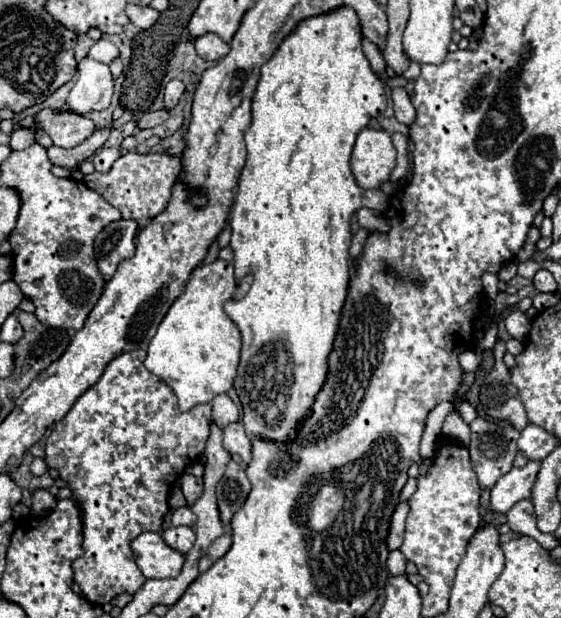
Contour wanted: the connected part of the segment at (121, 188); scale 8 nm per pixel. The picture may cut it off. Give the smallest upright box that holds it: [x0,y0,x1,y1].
[84,152,180,220]

